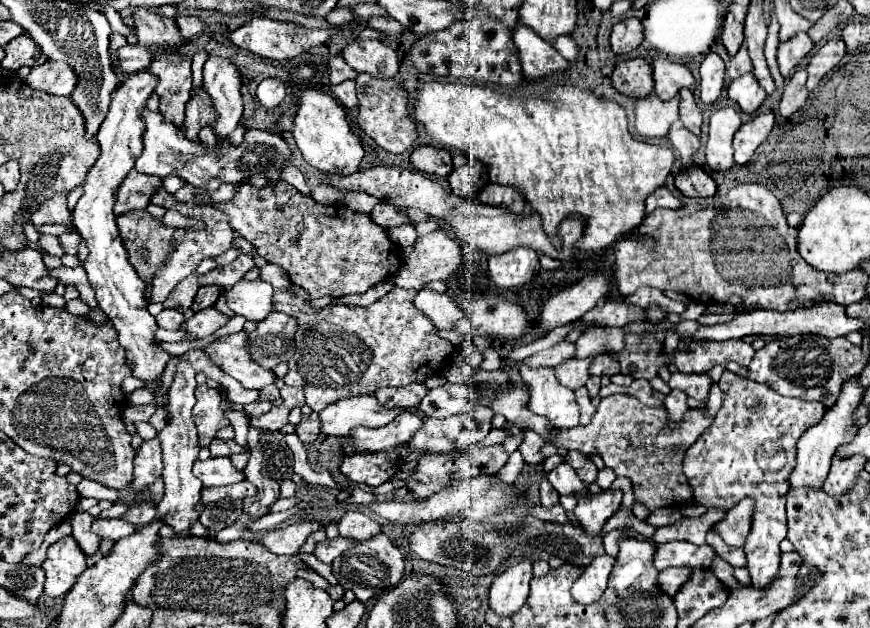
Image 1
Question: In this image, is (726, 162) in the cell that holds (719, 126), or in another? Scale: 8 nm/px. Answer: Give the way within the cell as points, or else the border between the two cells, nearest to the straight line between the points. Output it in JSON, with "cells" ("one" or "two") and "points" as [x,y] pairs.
{"cells":"one","points":[[717,143]]}

